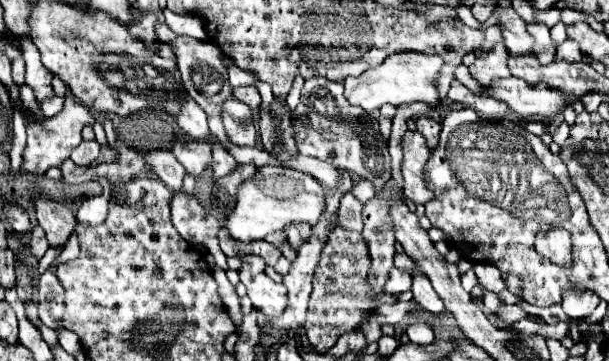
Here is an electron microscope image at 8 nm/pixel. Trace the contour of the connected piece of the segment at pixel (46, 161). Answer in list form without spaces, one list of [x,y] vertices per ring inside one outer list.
[[[67,95],[65,99],[65,107],[61,113],[57,113],[55,117],[47,119],[43,125],[35,123],[35,121],[27,121],[27,147],[23,153],[23,173],[31,173],[31,175],[43,175],[49,167],[59,167],[63,159],[67,159],[71,155],[71,151],[81,143],[81,129],[87,123],[93,123],[93,115],[89,113],[89,109],[85,105],[81,105],[75,97]]]

